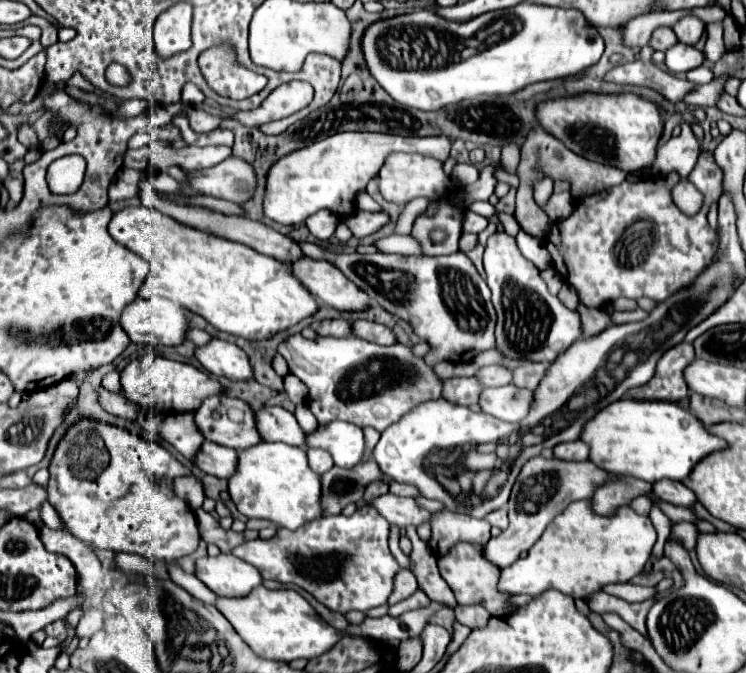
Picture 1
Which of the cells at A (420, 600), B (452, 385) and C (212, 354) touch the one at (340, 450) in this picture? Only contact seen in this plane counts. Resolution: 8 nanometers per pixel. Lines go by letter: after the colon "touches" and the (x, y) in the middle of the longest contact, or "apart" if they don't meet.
A: apart
B: apart
C: apart

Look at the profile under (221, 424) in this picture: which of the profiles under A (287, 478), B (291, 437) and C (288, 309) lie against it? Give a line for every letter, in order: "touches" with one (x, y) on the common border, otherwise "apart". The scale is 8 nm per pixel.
A: touches (250, 447)
B: touches (255, 426)
C: apart

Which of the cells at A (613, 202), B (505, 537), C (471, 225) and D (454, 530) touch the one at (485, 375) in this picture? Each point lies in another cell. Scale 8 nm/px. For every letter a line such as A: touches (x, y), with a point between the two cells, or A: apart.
A: apart
B: apart
C: apart
D: apart

